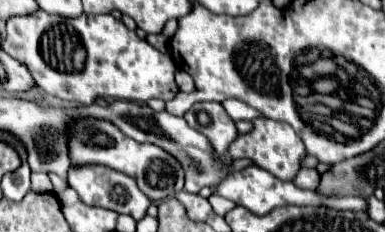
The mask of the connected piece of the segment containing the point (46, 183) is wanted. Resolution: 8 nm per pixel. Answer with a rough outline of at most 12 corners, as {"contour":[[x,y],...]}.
{"contour":[[31,173],[31,189],[37,193],[53,191],[45,173]]}

